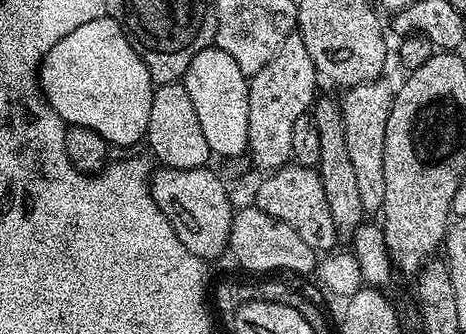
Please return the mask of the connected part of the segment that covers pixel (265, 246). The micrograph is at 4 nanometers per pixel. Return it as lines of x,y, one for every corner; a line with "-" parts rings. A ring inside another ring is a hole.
249,207
249,209
237,208
232,215
232,230
228,236
227,252
244,269
249,269
252,275
272,275
275,269
289,269
292,273
310,274
317,268
318,254
311,249
290,227
281,221
275,221
270,215
266,215
261,209

